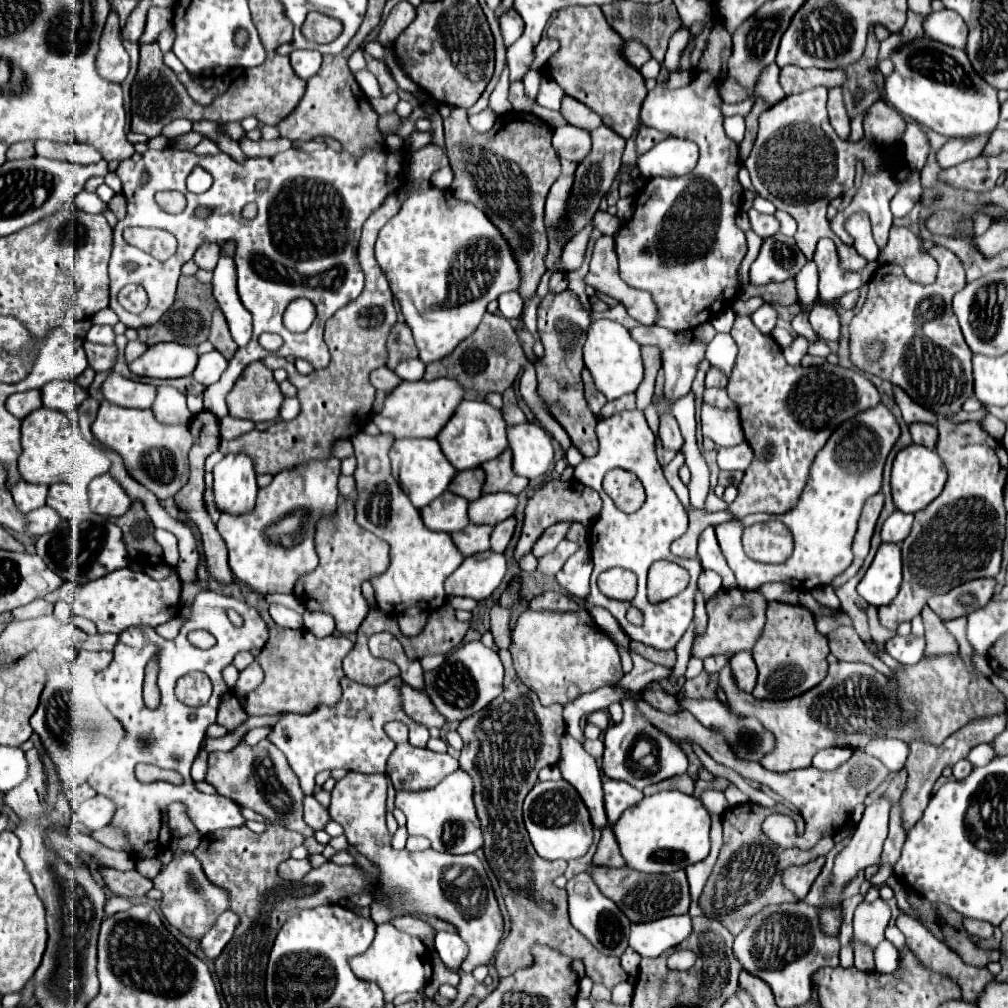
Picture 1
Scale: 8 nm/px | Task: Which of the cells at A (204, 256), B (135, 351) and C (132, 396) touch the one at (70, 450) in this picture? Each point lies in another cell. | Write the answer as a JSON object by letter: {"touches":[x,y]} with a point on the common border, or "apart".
{"A":"apart","B":"apart","C":"apart"}

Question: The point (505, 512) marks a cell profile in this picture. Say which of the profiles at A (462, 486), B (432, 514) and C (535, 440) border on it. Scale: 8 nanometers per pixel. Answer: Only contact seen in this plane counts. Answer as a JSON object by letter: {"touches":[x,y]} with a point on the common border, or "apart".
{"A":{"touches":[477,499]},"B":{"touches":[467,513]},"C":"apart"}

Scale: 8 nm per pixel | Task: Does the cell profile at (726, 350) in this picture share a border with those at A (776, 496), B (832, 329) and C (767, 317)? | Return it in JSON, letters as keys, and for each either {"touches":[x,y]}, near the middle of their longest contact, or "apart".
{"A":{"touches":[736,353]},"B":"apart","C":"apart"}

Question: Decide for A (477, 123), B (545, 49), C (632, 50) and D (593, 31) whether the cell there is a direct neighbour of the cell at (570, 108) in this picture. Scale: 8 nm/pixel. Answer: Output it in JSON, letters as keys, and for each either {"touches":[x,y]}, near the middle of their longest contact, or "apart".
{"A":"apart","B":"apart","C":"apart","D":{"touches":[585,105]}}

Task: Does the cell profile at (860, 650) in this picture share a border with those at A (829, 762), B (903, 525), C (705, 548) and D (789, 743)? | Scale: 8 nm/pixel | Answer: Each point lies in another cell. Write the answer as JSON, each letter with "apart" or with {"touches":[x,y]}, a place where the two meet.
{"A":"apart","B":"apart","C":"apart","D":{"touches":[872,666]}}

